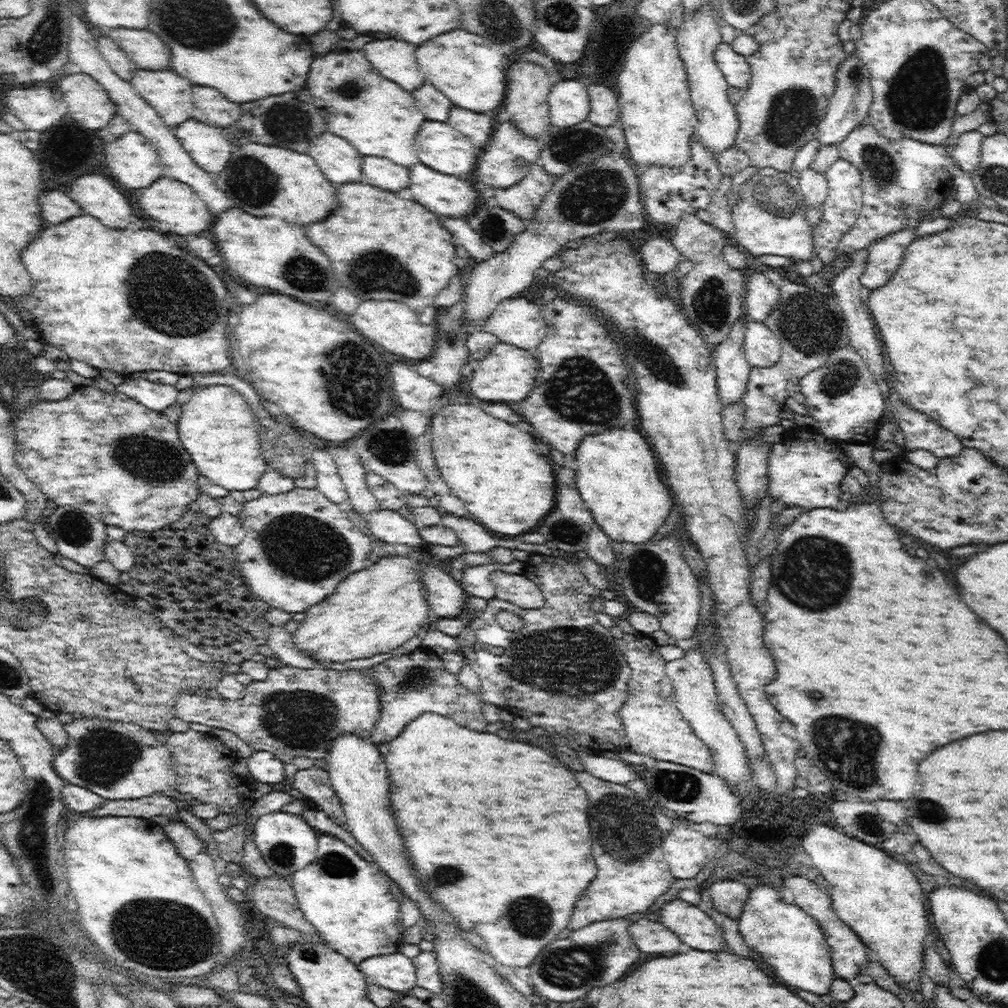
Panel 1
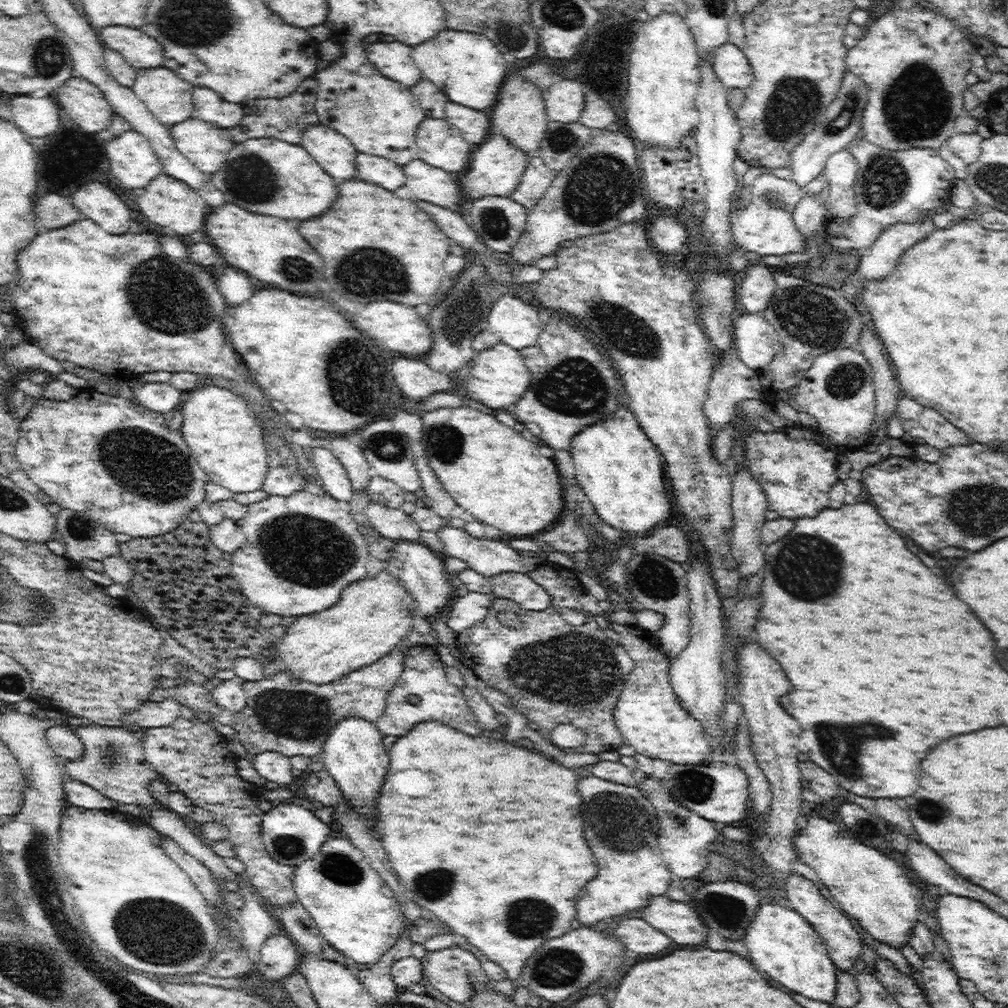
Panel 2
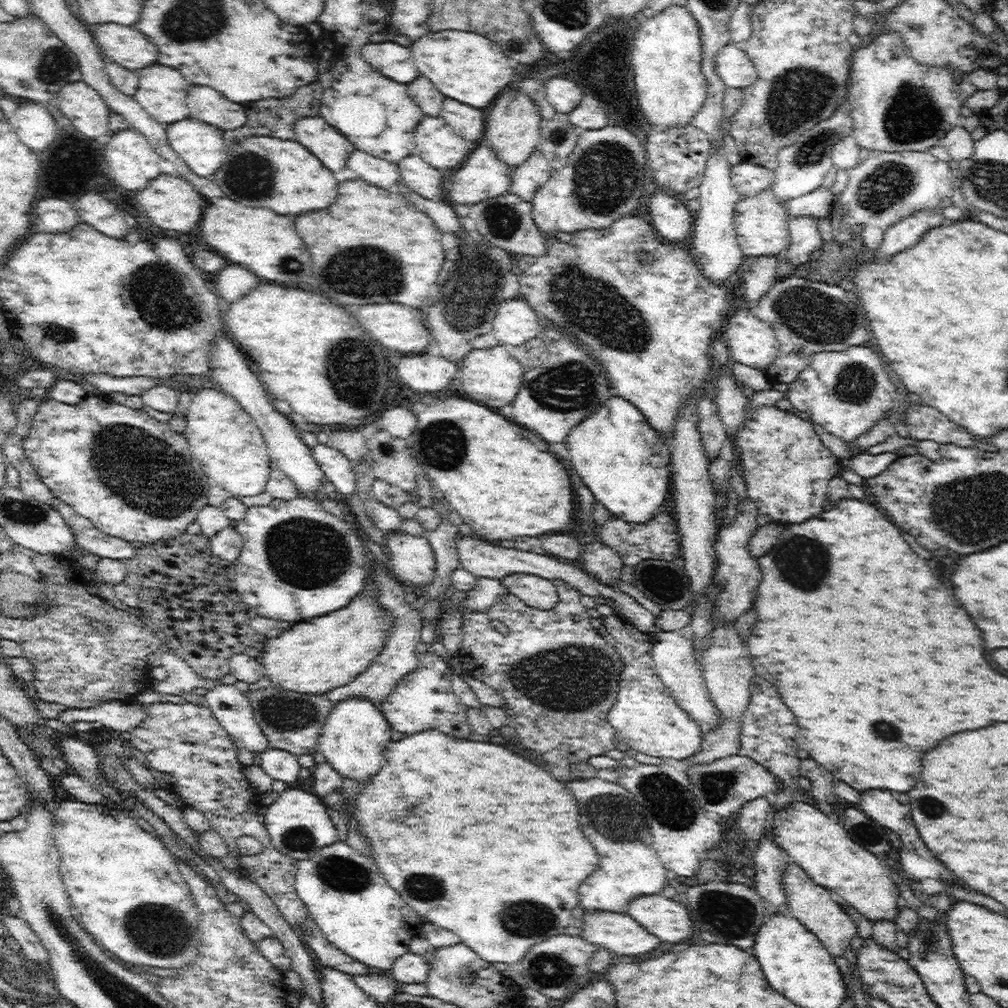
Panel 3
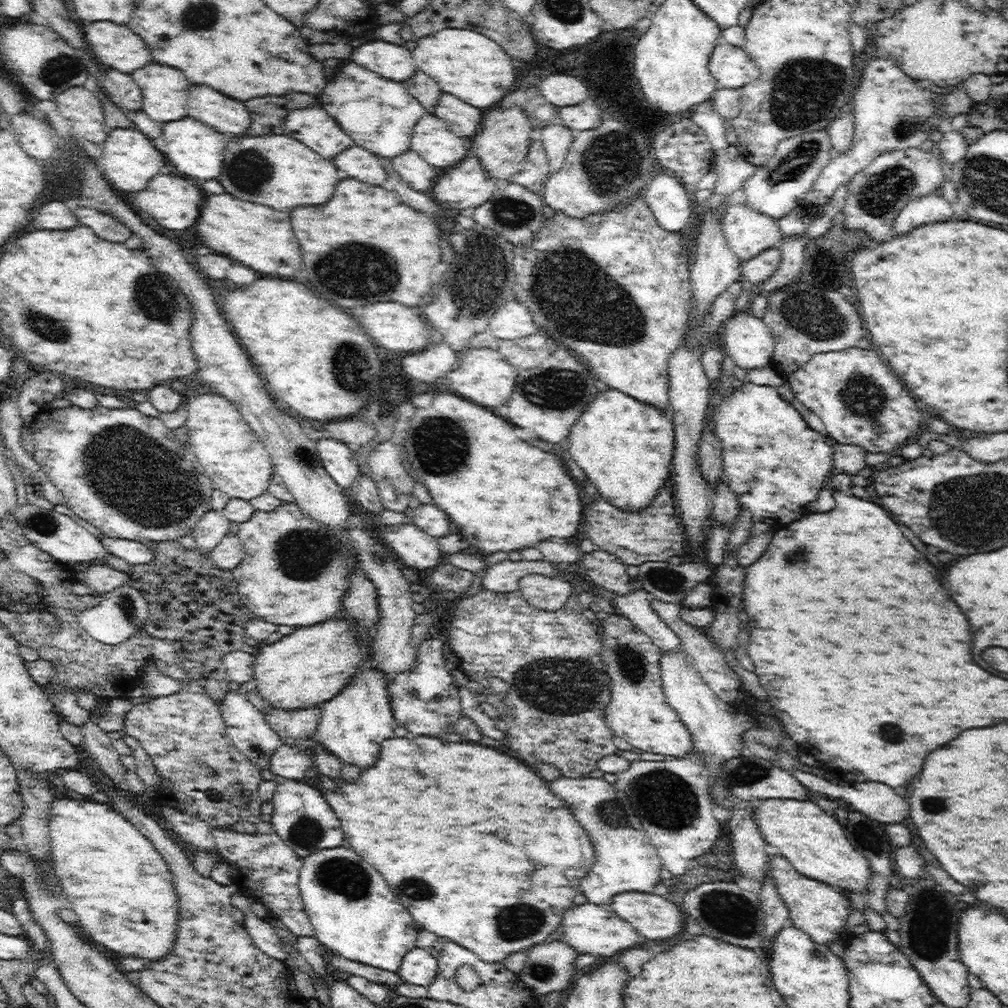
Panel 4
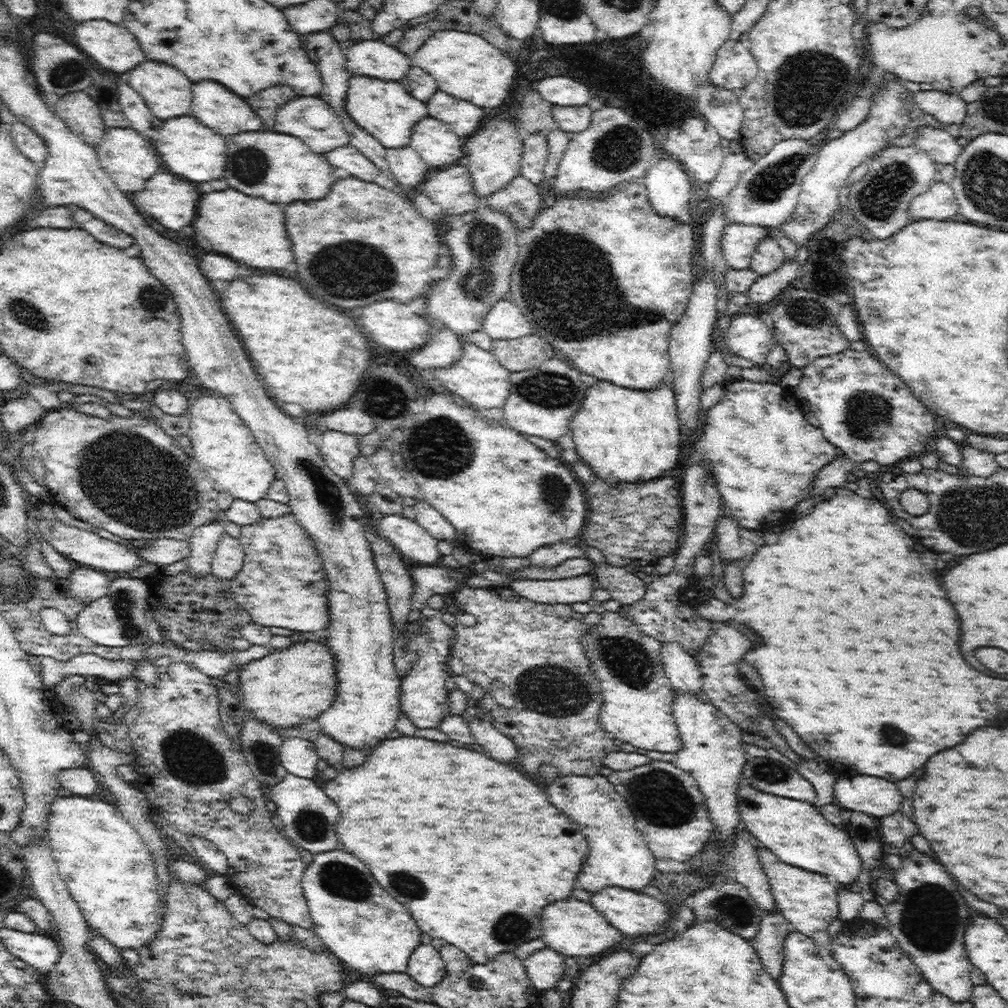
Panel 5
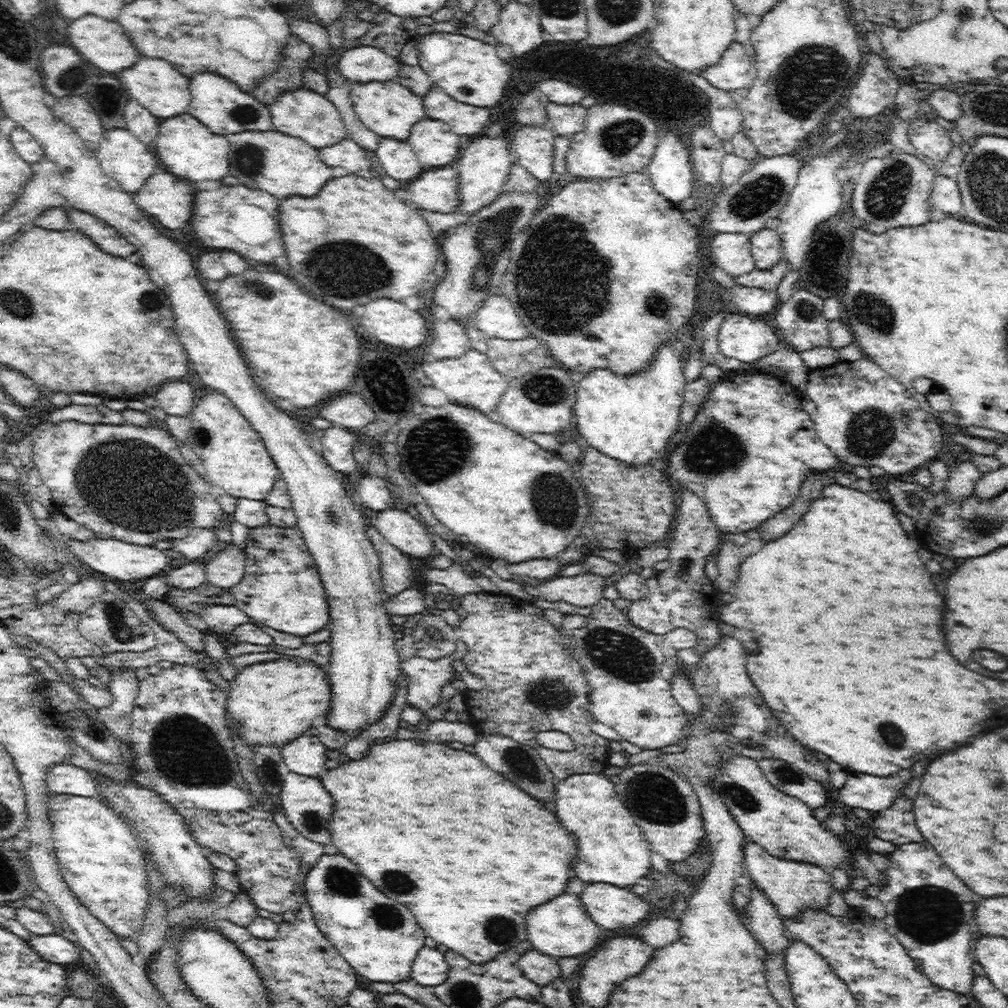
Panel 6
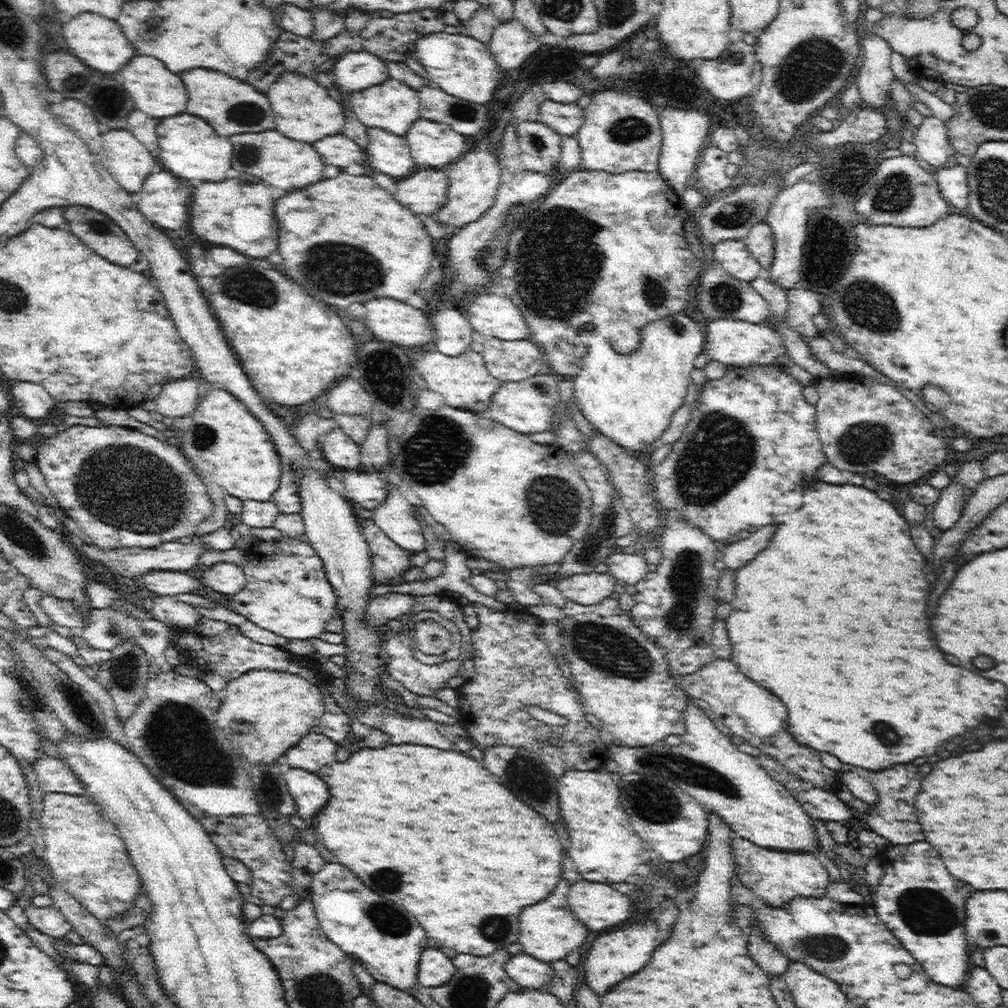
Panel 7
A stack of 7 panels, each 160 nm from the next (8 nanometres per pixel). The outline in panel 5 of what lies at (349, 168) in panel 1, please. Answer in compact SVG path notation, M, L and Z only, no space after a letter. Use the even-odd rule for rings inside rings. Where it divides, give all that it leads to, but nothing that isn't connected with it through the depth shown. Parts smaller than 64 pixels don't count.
M296 96L296 98L288 101L276 114L274 131L276 130L279 133L290 134L293 137L298 136L314 152L327 153L349 143L348 132L346 132L339 114L319 96Z

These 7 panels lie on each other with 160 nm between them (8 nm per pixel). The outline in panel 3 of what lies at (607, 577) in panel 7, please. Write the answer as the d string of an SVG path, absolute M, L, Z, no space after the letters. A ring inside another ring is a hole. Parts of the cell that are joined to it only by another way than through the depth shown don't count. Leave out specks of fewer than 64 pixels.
M514 573L501 579L501 583L510 594L534 609L551 609L559 599L554 582L538 575Z

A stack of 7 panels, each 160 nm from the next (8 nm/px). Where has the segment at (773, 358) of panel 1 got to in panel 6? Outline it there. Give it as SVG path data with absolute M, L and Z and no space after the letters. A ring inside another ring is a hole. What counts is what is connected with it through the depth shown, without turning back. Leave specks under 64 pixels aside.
M738 312L726 315L718 333L718 346L724 355L750 363L772 354L779 340L771 322Z

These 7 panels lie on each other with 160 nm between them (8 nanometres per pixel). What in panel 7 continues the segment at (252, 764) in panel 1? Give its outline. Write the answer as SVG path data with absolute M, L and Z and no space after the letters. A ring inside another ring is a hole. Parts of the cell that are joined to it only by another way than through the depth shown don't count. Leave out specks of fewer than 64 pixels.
M311 730L305 734L296 746L286 750L285 756L291 768L304 769L315 773L323 766L336 762L338 743L330 740L322 732Z

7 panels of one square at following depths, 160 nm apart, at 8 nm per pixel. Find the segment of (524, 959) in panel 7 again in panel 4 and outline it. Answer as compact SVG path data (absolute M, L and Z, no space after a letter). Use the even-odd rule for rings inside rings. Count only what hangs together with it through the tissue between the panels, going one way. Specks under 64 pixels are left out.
M555 941L532 946L525 956L526 966L518 975L536 995L566 994L570 980L576 980L576 959L580 953L570 945Z

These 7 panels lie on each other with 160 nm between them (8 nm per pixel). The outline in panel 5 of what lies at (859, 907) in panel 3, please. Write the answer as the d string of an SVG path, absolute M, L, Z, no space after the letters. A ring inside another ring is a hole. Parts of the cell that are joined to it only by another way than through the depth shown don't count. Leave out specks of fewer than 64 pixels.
M742 782L737 795L742 825L782 862L823 874L842 884L854 883L861 873L861 858L850 835L843 826L826 820L811 802L765 793Z

